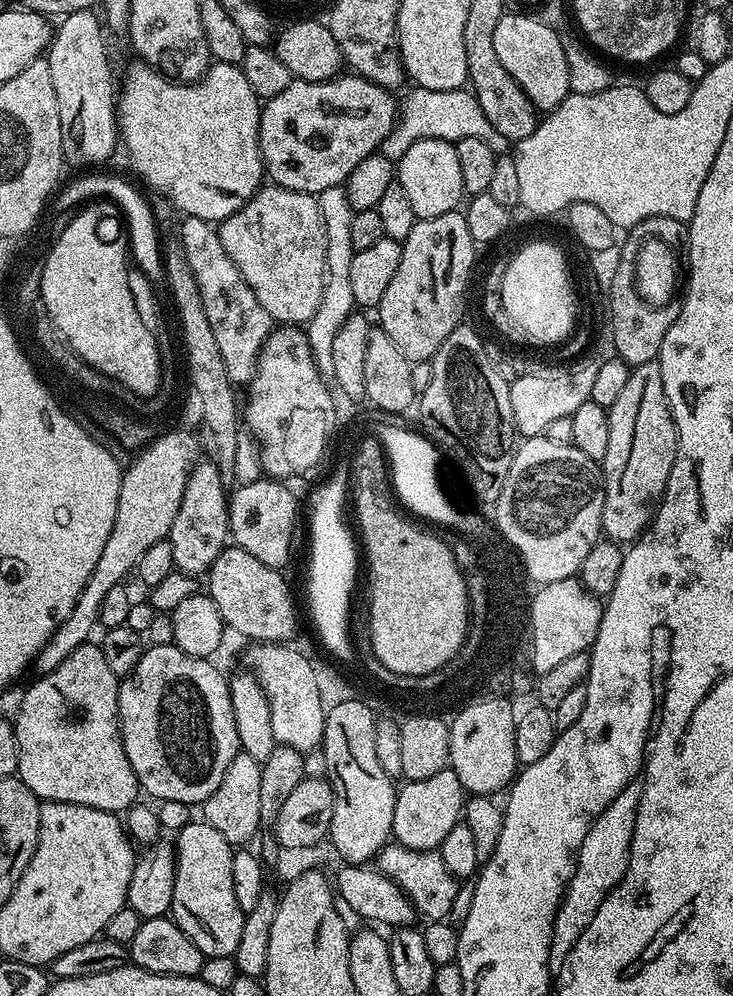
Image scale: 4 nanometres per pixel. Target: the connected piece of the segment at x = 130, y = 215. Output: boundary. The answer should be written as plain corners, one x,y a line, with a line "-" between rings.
92,170
78,174
68,184
63,183
55,197
51,199
50,210
56,214
71,213
74,209
85,205
90,198
106,197
112,200
124,214
128,226
128,248
136,260
135,265
151,280
163,277
163,249
160,248
158,226
151,206
147,200
122,177
104,172
106,170

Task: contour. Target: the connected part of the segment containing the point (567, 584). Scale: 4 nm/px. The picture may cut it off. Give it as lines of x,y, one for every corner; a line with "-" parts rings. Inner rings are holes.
579,579
559,580
539,585
536,597
530,600
530,668
543,674
554,670
565,658
579,652
588,652
596,641
600,619
604,613
601,597
587,592

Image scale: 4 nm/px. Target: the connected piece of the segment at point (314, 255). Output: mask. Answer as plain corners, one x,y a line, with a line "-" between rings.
275,186
261,187
230,218
219,221
222,250
230,254
230,262
238,266
242,278
254,290
254,298
266,309
266,314
280,326
307,326
314,318
322,300
327,274
326,232
317,197
311,192
299,192

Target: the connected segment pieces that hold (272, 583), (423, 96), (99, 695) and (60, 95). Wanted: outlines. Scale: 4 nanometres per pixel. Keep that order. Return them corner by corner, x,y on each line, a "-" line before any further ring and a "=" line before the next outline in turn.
229,546
213,562
206,573
208,580
207,595
211,596
214,606
218,606
220,617
225,625
232,628
240,636
249,636
252,642
284,642
296,628
296,604
292,601
292,592
286,581
280,577
277,569
266,566
266,562
258,562
254,554
246,554
239,546
=
425,88
411,89
411,93
401,101
396,124
380,147
380,154
393,162
398,162
414,142
450,141
456,143
462,138
482,138
498,156
509,153
512,142
498,134
486,119
486,114
478,104
476,96
467,89
454,91
434,91
=
99,643
78,646
54,670
35,678
37,680
25,690
20,709
14,715
19,780
41,801
70,802
117,814
127,813
137,803
139,796
136,795
141,795
142,789
130,766
130,758
126,758
124,740
120,737
120,680
114,670
110,670
=
95,11
72,12
55,25
46,53
50,79
54,81
54,94
58,98
64,158
76,170
106,165
116,152
116,140
118,144
118,96
114,88
112,92
112,64
108,61
103,33
101,19

